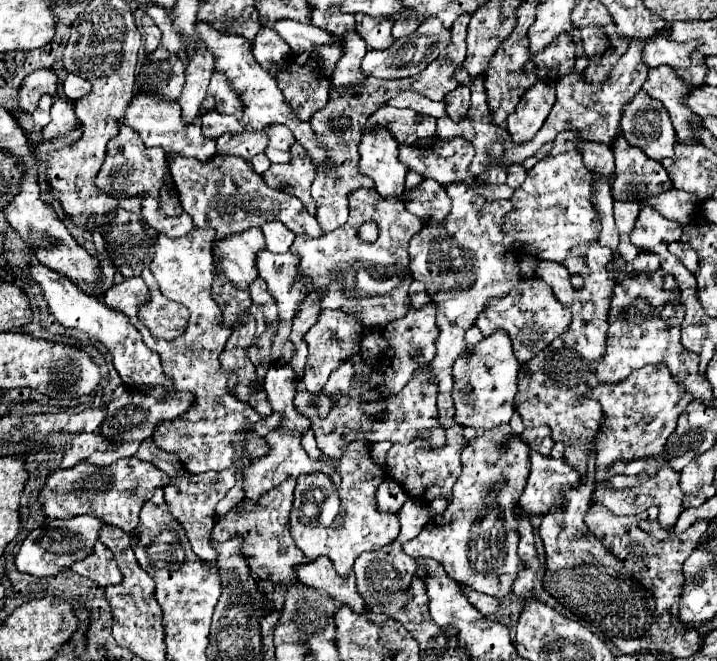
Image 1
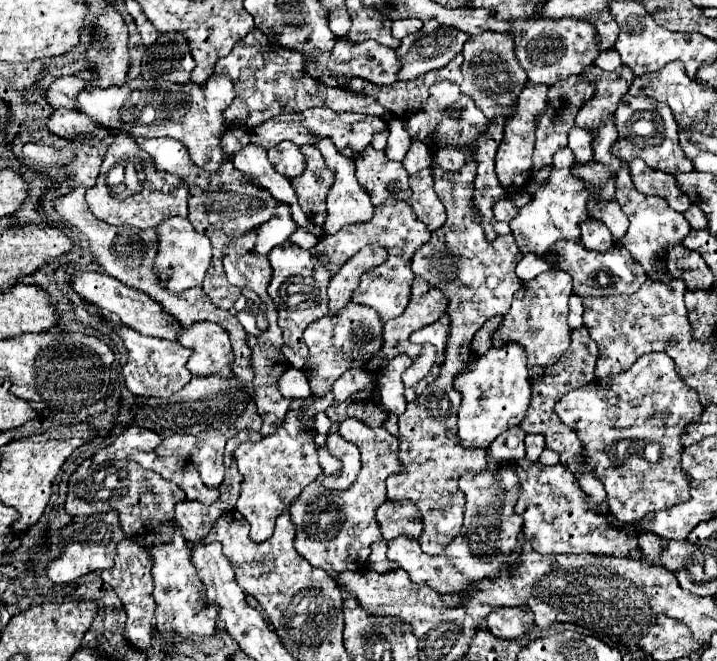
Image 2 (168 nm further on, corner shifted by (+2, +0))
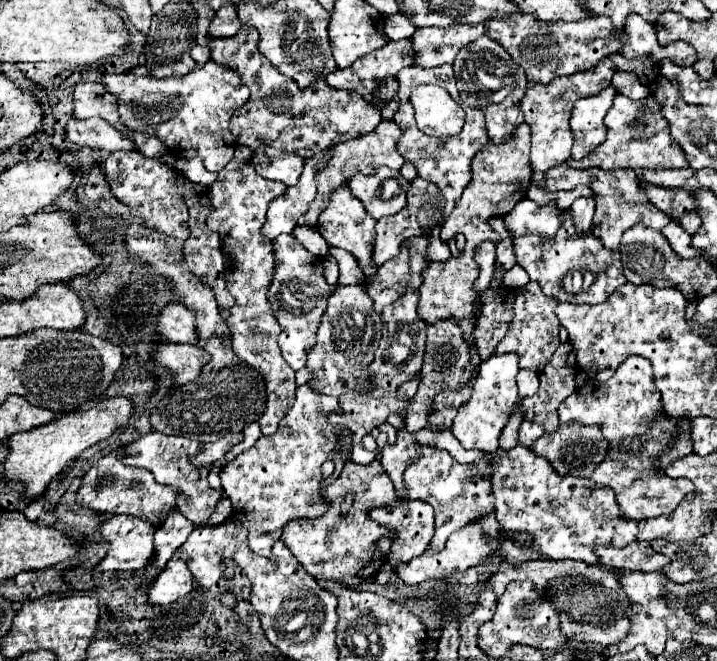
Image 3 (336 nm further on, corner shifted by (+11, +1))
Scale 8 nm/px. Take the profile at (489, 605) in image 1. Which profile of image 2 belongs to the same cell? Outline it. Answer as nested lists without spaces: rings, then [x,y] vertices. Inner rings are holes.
[[[497,607],[487,617],[487,629],[499,639],[515,639],[535,625],[525,607]]]

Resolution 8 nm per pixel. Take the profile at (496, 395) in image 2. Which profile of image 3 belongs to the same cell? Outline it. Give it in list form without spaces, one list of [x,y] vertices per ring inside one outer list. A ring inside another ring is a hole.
[[[494,354],[488,360],[480,362],[472,396],[458,410],[454,418],[454,428],[452,428],[452,434],[460,440],[464,448],[476,448],[476,450],[490,452],[490,454],[498,450],[498,436],[502,428],[506,426],[508,416],[514,410],[514,404],[518,398],[518,386],[516,386],[518,370],[520,370],[518,354],[502,354],[502,356]]]

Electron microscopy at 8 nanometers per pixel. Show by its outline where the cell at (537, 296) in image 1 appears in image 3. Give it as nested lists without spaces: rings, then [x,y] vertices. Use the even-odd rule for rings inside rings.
[[[530,282],[524,288],[514,292],[513,306],[514,320],[510,324],[508,334],[498,344],[496,352],[498,354],[514,352],[520,356],[520,368],[532,370],[532,372],[542,372],[544,366],[550,362],[552,354],[556,352],[556,348],[560,346],[560,340],[558,340],[560,322],[554,314],[554,308],[558,306],[558,302],[554,298],[544,296],[538,282]]]

